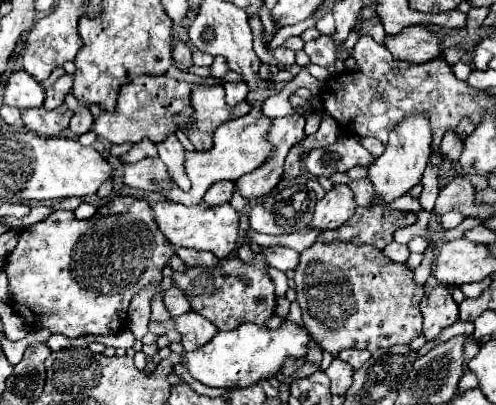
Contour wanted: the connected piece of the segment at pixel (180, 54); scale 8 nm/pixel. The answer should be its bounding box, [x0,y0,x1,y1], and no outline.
[173,41,191,65]

